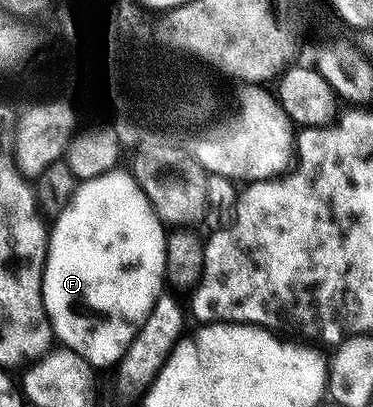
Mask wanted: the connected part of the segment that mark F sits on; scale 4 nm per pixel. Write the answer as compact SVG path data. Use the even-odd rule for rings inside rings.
M113 170L95 176L89 180L77 183L72 197L59 209L60 217L56 220L56 225L51 225L48 238L48 257L44 263L44 281L42 282L42 294L44 295L44 305L48 320L52 324L52 335L63 347L74 350L86 362L90 362L93 368L103 370L111 369L119 364L121 358L126 354L134 334L138 334L140 325L146 322L150 310L154 310L154 304L165 291L166 281L164 278L164 267L166 266L166 228L156 215L152 204L148 201L146 194L140 188L138 182L132 176L131 171Z

